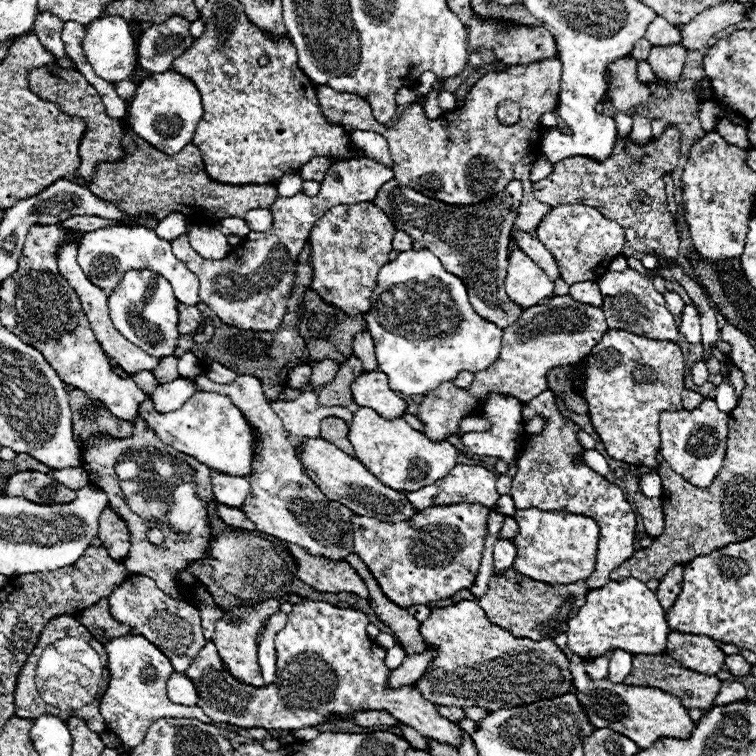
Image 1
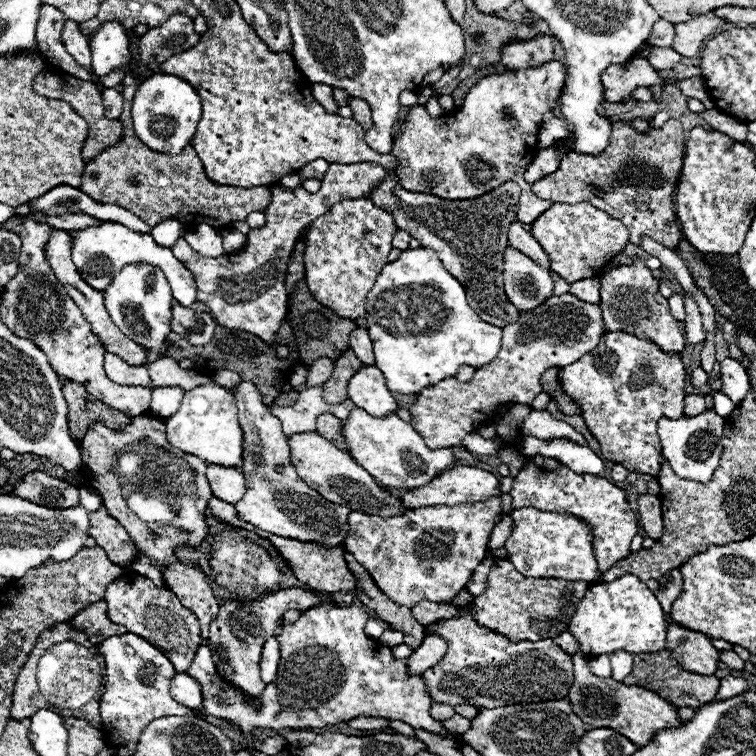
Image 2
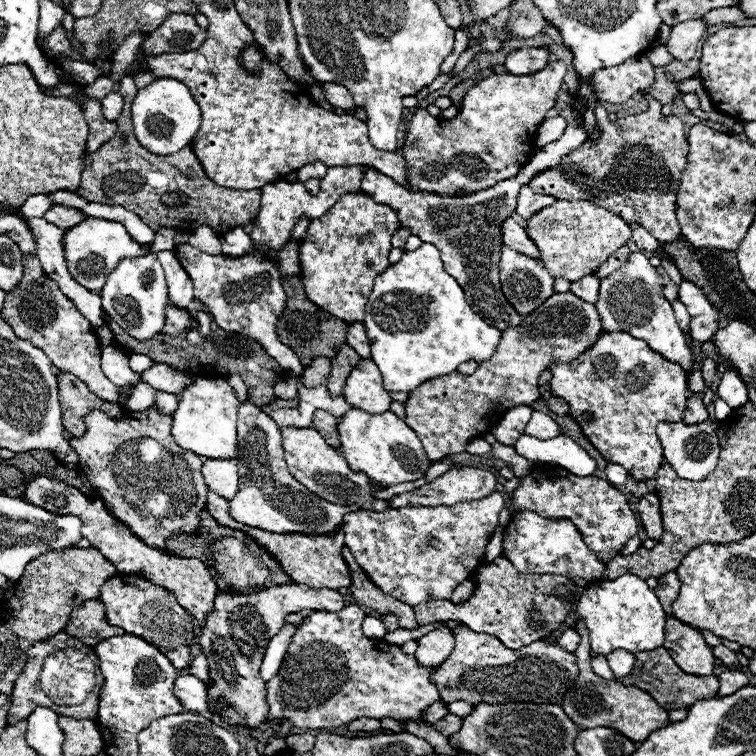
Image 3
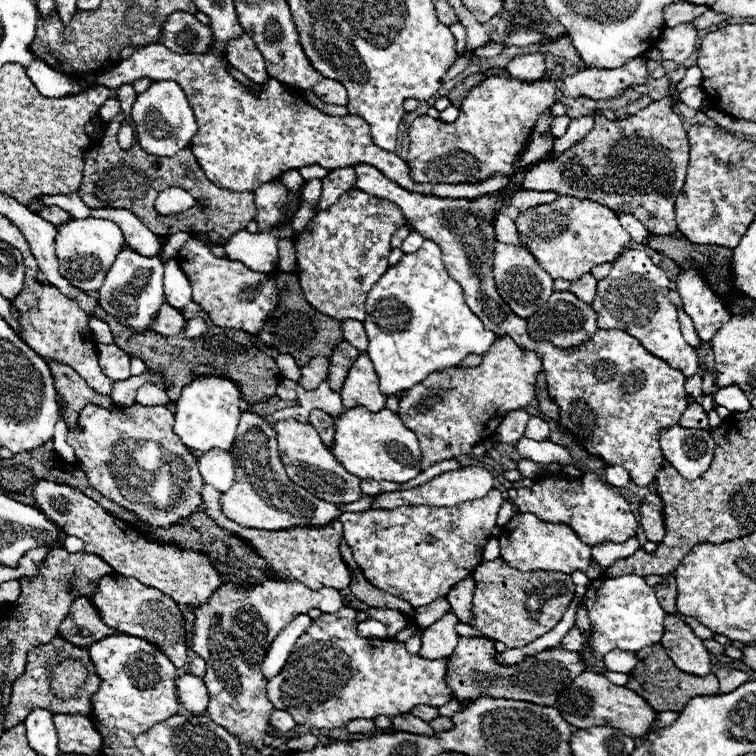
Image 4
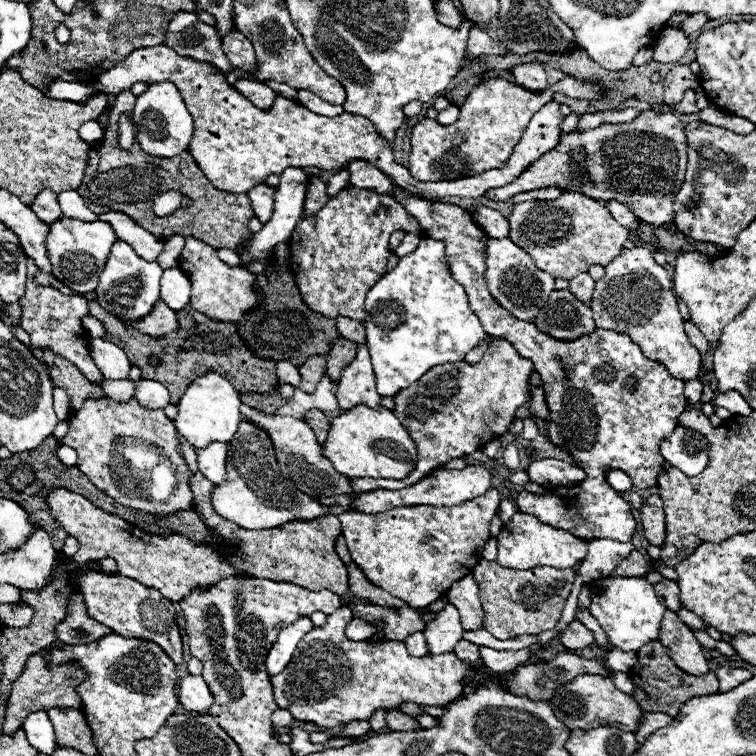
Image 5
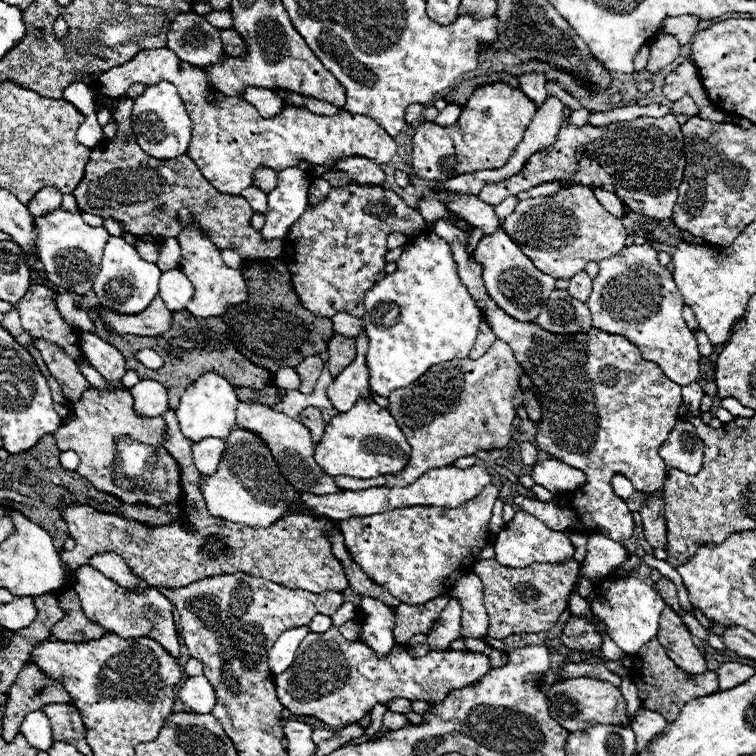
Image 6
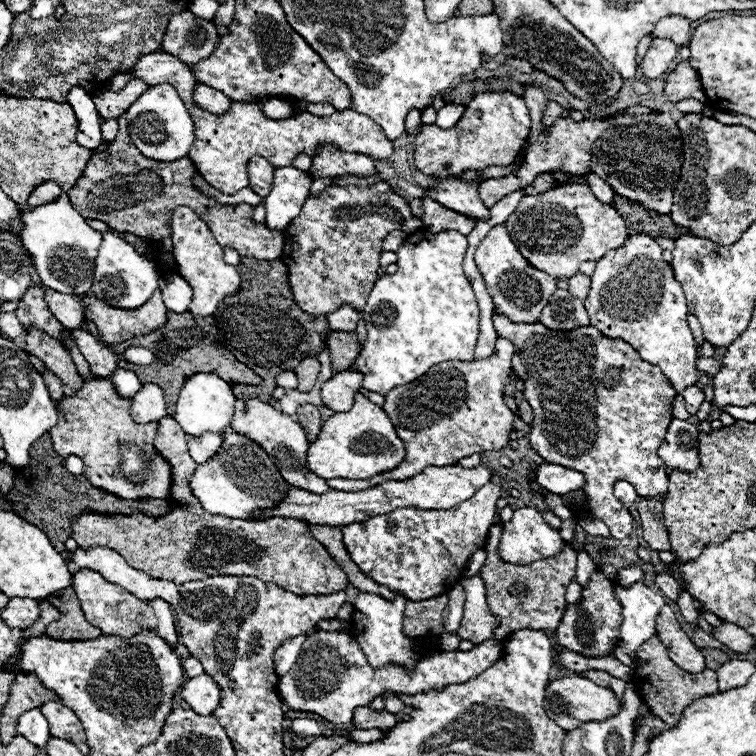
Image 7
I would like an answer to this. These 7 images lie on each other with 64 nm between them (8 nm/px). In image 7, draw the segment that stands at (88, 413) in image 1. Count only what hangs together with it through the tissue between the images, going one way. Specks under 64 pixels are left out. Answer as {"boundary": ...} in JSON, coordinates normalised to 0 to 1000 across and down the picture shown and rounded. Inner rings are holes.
{"boundary":[[[34,434],[34,466],[40,466],[42,471],[53,474],[61,487],[66,487],[79,503],[82,508],[87,508],[87,521],[98,521],[103,519],[103,513],[111,508],[111,503],[103,497],[101,484],[90,468],[90,463],[69,444],[63,444],[61,439],[50,437],[50,434]]]}

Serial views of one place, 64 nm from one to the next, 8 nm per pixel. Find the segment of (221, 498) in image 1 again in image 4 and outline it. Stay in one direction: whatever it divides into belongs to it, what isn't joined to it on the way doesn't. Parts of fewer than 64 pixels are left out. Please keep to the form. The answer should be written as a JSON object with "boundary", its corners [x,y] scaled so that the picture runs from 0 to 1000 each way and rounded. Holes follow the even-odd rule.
{"boundary":[[[280,593],[278,598],[270,598],[262,606],[262,622],[272,640],[288,646],[291,651],[299,651],[307,643],[310,635],[310,614],[307,603],[291,593]]]}

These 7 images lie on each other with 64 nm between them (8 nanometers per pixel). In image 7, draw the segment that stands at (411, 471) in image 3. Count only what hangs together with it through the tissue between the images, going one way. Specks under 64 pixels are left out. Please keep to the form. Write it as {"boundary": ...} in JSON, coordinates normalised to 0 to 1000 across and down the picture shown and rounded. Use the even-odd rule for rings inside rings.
{"boundary":[[[479,519],[468,521],[468,537],[460,545],[442,548],[426,561],[421,582],[407,593],[405,619],[429,632],[489,632],[524,619],[534,608],[534,587],[511,545],[492,534]]]}

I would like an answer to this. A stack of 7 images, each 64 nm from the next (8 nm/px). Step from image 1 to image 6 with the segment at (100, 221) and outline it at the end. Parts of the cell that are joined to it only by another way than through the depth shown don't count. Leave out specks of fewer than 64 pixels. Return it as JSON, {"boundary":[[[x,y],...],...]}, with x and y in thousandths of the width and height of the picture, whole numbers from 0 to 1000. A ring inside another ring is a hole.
{"boundary":[[[58,246],[56,251],[48,254],[48,259],[37,267],[37,278],[45,286],[56,286],[61,278],[77,275],[82,267],[82,257],[71,246]]]}

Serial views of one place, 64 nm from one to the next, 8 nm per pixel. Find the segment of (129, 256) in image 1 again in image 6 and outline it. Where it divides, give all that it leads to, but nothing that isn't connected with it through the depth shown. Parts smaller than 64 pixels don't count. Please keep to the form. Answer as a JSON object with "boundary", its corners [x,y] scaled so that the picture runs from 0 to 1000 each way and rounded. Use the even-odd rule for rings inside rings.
{"boundary":[[[77,275],[71,280],[63,280],[61,286],[45,288],[45,302],[50,307],[48,315],[48,333],[56,347],[56,357],[61,368],[74,378],[85,381],[98,389],[114,389],[124,378],[124,368],[130,362],[130,347],[135,344],[135,331],[143,317],[143,307],[138,299],[122,302],[116,299],[106,283],[90,280],[85,275]],[[235,354],[214,360],[214,365],[212,365],[212,394],[217,397],[217,402],[225,413],[246,410],[254,392],[257,392],[254,376]]]}

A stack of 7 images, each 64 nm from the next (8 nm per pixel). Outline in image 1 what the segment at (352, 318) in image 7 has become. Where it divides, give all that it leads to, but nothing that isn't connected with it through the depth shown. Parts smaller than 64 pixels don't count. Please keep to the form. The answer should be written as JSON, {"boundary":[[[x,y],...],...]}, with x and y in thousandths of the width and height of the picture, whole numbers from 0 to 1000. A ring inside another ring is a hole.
{"boundary":[[[481,437],[481,439],[474,439],[468,447],[466,447],[466,463],[468,463],[468,471],[474,471],[481,481],[481,489],[492,492],[497,489],[497,471],[495,471],[495,450],[492,444]]]}

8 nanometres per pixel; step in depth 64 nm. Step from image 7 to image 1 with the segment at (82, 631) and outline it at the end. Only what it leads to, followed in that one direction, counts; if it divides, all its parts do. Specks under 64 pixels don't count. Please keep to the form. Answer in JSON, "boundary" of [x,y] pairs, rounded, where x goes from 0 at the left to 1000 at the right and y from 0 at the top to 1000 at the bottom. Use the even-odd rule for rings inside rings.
{"boundary":[[[135,791],[132,796],[127,796],[124,802],[114,804],[106,810],[106,823],[119,833],[119,839],[124,841],[124,847],[130,849],[140,849],[151,841],[164,841],[172,836],[172,831],[156,820],[148,817],[146,812],[146,799],[140,791]]]}

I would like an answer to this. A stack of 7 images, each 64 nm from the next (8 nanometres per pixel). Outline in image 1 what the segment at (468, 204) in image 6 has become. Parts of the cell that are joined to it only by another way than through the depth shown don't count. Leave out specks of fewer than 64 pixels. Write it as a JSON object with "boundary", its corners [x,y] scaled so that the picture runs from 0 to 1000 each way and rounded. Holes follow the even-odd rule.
{"boundary":[[[683,304],[677,312],[683,317],[683,325],[690,333],[696,333],[696,339],[701,339],[728,365],[728,370],[741,368],[738,354],[735,354],[735,347],[733,347],[733,339],[720,328],[717,320],[712,320],[706,312],[701,312],[698,307],[690,307],[690,304]]]}

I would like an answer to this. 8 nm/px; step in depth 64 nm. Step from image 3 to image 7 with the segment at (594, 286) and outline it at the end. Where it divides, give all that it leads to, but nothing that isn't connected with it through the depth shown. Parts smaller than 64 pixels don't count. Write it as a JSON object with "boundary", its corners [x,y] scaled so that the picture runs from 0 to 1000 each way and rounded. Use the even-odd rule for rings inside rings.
{"boundary":[[[759,362],[757,368],[754,368],[754,378],[751,378],[751,384],[754,384],[754,389],[759,392],[759,394],[765,394],[765,397],[775,397],[775,392],[778,392],[778,384],[780,384],[780,365],[775,365],[775,362]]]}

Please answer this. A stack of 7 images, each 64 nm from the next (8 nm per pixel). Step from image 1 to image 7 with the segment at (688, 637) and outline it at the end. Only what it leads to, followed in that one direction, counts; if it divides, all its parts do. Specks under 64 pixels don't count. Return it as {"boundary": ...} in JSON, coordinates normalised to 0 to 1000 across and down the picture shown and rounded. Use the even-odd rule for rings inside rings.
{"boundary":[[[876,802],[870,817],[868,817],[868,839],[876,844],[876,849],[884,857],[884,868],[892,873],[892,878],[902,881],[907,889],[929,889],[934,884],[929,862],[915,852],[910,839],[899,831],[899,823],[894,820],[894,812],[886,802]]]}

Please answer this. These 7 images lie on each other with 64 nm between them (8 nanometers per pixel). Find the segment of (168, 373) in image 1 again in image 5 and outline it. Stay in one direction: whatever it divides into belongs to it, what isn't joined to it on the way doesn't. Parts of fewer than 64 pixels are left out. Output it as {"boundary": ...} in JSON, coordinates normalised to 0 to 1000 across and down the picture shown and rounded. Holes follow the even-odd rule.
{"boundary":[[[135,503],[135,519],[151,529],[172,529],[177,524],[180,505],[175,503]],[[325,556],[317,558],[312,574],[302,585],[299,638],[283,640],[280,669],[286,680],[328,701],[354,701],[384,688],[410,688],[434,680],[434,672],[423,672],[418,661],[389,646],[389,640],[373,630],[354,574]]]}

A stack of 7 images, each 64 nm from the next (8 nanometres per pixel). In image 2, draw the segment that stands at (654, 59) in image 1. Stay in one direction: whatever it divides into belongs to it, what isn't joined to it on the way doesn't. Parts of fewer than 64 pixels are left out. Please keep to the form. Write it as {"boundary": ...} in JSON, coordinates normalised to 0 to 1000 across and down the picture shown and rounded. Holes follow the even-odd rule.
{"boundary":[[[862,61],[860,71],[857,71],[857,82],[862,85],[865,93],[886,93],[899,82],[899,74],[892,71],[889,63],[868,63],[868,61]]]}

